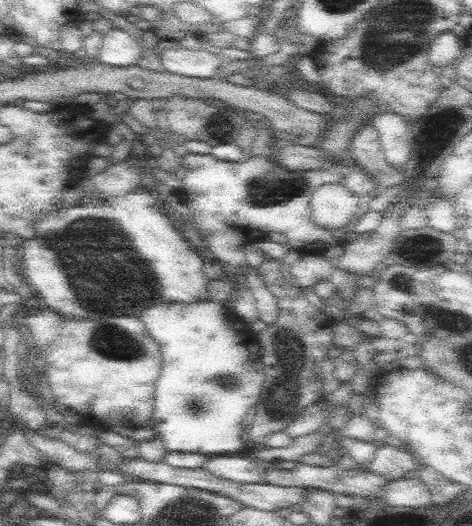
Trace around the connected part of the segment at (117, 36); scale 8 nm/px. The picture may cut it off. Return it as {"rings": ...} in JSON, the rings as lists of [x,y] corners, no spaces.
{"rings":[[[112,27],[103,35],[97,61],[117,68],[129,67],[139,63],[144,49],[135,36]]]}

